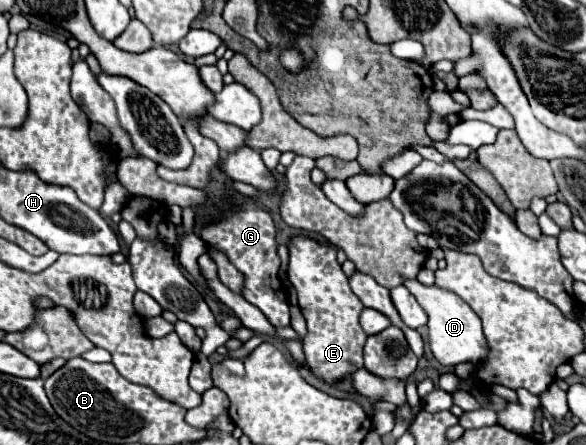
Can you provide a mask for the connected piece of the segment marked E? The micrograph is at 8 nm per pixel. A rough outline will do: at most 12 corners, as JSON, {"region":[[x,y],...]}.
{"region":[[289,242],[307,366],[327,384],[363,368],[363,310],[333,246]]}

